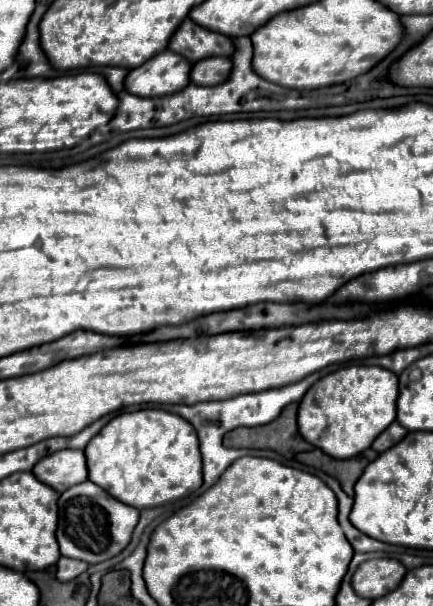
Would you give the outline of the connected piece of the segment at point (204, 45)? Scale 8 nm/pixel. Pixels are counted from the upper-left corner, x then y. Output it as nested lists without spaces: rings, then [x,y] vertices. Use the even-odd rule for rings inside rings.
[[[185,19],[181,23],[181,29],[173,35],[173,41],[169,41],[169,49],[179,53],[191,63],[197,63],[207,57],[231,57],[235,53],[235,43],[231,37],[209,31],[191,19]]]

